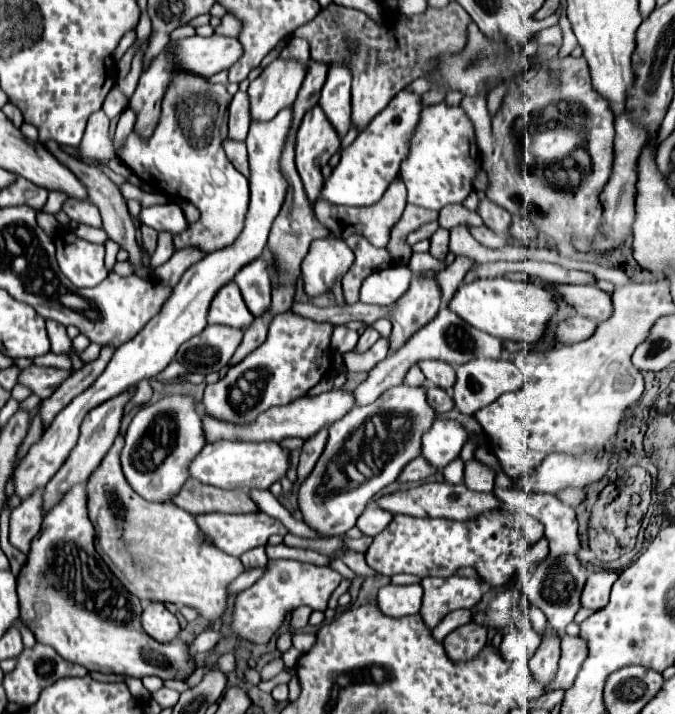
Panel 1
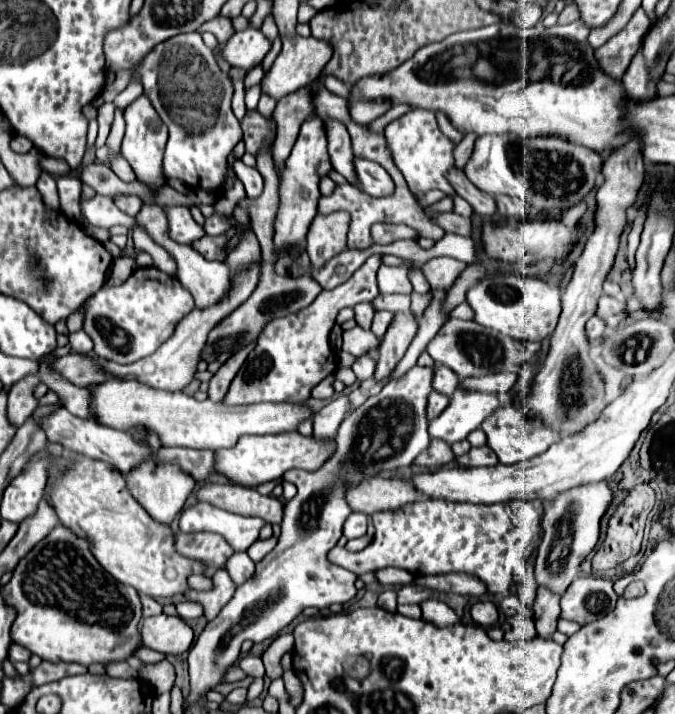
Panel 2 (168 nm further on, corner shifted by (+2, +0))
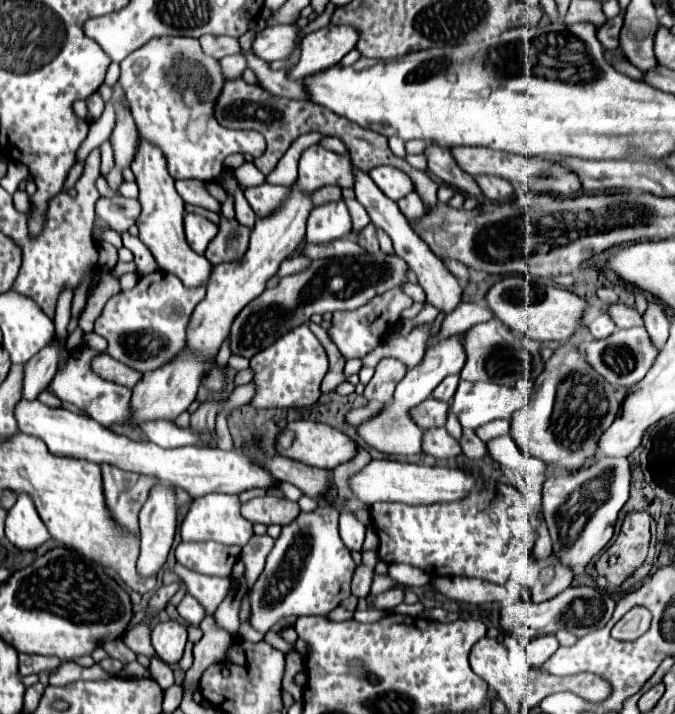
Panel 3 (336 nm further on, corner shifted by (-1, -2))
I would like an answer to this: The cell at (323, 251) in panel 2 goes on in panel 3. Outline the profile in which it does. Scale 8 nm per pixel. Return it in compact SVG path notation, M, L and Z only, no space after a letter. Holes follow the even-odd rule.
M343 199L327 205L313 207L307 219L307 241L329 243L333 239L347 237L351 231L351 217Z

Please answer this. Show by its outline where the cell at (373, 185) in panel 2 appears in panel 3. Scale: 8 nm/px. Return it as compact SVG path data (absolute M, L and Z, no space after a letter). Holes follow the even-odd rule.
M377 167L377 169L371 169L369 171L369 177L375 181L375 185L391 201L399 201L407 193L413 191L411 177L407 177L407 173L403 173L401 169L395 169L395 167Z

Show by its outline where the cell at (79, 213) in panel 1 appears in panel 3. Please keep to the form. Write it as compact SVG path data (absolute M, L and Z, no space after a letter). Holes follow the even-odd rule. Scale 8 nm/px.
M115 195L111 199L101 197L95 205L97 217L105 219L117 233L127 231L131 225L135 225L139 217L139 201L137 199L127 199L123 195Z

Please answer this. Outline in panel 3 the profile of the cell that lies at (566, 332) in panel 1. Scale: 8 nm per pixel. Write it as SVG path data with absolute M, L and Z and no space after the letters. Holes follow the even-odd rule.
M607 313L597 315L595 319L591 319L591 321L587 323L587 327L589 327L589 331L591 331L591 335L593 335L595 339L605 339L605 337L609 337L611 333L617 331L617 325L611 321L611 317L609 317Z

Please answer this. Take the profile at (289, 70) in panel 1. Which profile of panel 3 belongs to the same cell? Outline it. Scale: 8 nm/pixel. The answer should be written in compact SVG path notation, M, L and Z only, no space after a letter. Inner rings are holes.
M327 25L309 33L301 41L299 63L291 69L289 79L303 79L331 65L337 65L359 41L359 31L351 25Z

